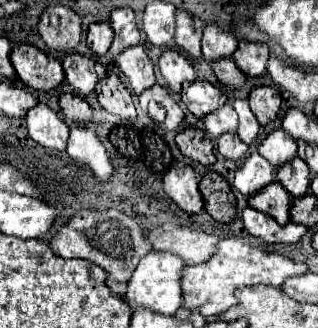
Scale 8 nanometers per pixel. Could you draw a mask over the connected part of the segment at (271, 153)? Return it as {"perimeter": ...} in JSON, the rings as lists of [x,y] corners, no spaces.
{"perimeter":[[[274,130],[260,146],[258,154],[262,154],[274,168],[284,166],[292,158],[296,158],[298,146],[296,140],[292,140],[284,130]]]}

